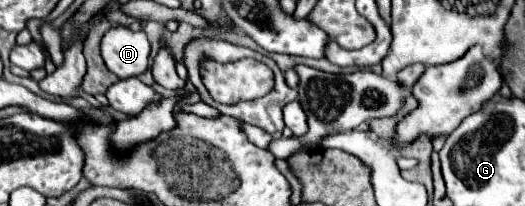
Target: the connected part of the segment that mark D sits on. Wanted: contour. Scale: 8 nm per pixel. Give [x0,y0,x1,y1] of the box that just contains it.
[101,26,149,80]

